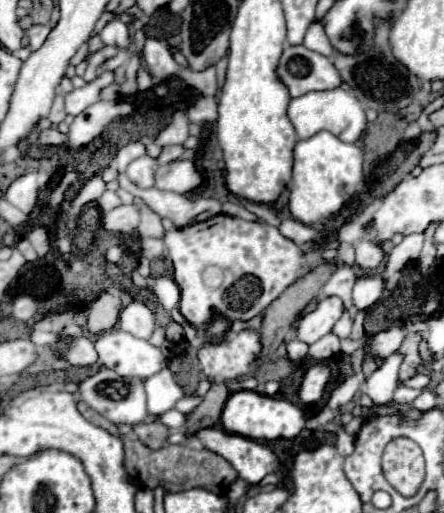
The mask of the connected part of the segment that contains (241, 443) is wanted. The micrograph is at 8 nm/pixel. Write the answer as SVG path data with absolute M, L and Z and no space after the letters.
M221 425L199 429L193 437L199 439L205 449L227 459L239 477L249 483L259 483L265 475L283 471L271 449L253 439L225 433Z

